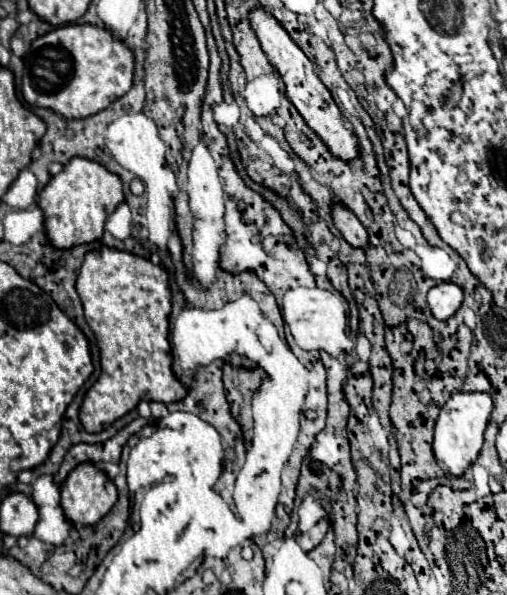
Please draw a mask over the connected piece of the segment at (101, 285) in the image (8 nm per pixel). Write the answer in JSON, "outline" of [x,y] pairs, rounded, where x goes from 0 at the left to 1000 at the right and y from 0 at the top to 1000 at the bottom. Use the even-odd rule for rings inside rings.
{"outline":[[[199,413],[195,420],[179,420],[168,427],[160,457],[152,464],[152,494],[160,501],[168,538],[179,548],[195,588],[199,588],[199,632],[176,652],[156,703],[172,726],[199,726],[207,716],[223,713],[231,703],[247,699],[254,689],[270,686],[278,672],[306,676],[353,676],[369,666],[369,649],[349,639],[341,629],[341,598],[333,578],[333,528],[337,528],[337,484],[333,461],[318,444],[302,444],[298,437],[227,420],[215,413]]]}

